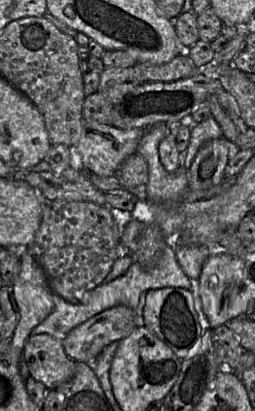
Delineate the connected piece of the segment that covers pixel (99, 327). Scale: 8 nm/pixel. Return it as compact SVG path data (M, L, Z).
M117 305L74 327L61 342L72 360L91 364L105 346L121 341L138 325L142 322L134 309Z

